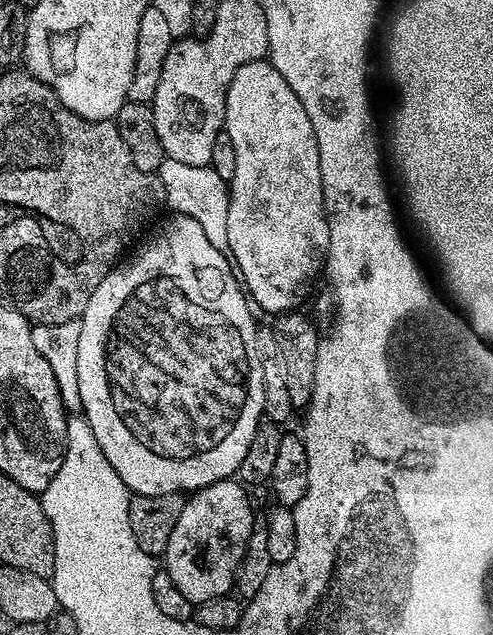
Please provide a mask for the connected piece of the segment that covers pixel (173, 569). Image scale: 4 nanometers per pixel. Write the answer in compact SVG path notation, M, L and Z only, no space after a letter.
M237 479L217 481L203 489L193 490L186 497L184 511L180 511L180 519L176 519L176 527L172 527L172 535L168 539L168 547L164 554L164 572L176 583L180 595L188 599L191 606L203 605L208 599L225 597L235 588L238 575L238 564L246 553L246 544L254 530L256 514L250 506L247 486Z

